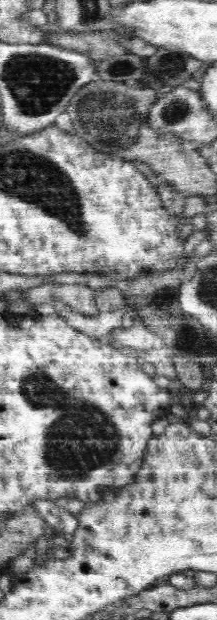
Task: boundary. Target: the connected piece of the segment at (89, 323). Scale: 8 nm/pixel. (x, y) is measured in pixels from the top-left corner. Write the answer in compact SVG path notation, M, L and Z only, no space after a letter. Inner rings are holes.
M54 302L56 310L58 310L60 314L64 314L71 328L101 341L104 345L106 342L103 340L103 336L110 334L111 330L121 327L121 317L124 316L125 312L139 308L136 303L130 305L130 303L127 302L127 304L128 306L123 311L99 313L95 317L87 317L75 313L70 307L67 307L64 302Z

